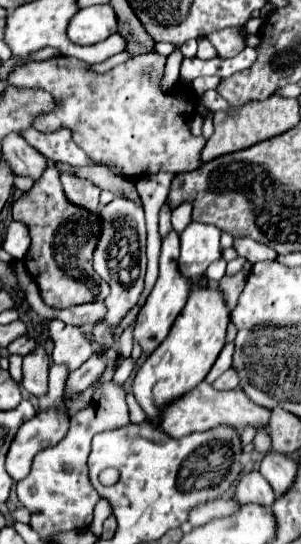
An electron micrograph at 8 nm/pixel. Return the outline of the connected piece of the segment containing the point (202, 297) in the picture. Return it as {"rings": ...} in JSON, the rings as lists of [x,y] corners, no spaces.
{"rings":[[[197,283],[193,285],[193,289],[189,291],[189,301],[177,315],[169,335],[139,367],[133,381],[133,395],[141,409],[149,415],[147,419],[151,423],[155,423],[157,409],[161,409],[165,401],[173,401],[173,397],[179,397],[179,393],[187,393],[205,379],[205,375],[209,373],[225,345],[229,315],[231,311],[225,303],[223,293],[217,287],[213,285],[201,287]]]}

